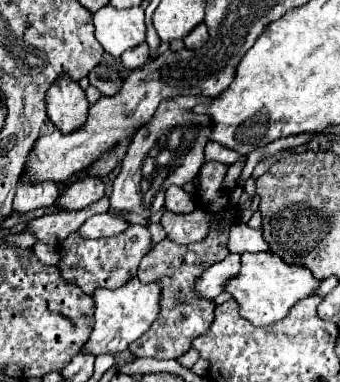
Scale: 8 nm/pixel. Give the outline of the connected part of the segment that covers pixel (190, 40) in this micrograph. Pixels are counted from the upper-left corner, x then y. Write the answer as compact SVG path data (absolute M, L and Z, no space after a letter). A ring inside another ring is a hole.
M201 22L191 34L187 34L185 36L185 48L189 48L189 50L197 50L197 48L201 48L205 42L209 40L209 32L207 32L207 26Z

